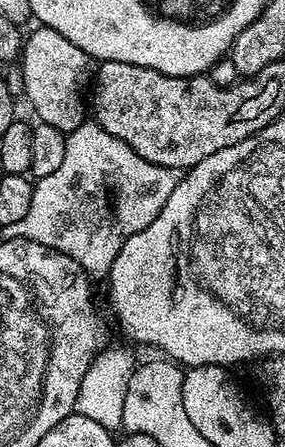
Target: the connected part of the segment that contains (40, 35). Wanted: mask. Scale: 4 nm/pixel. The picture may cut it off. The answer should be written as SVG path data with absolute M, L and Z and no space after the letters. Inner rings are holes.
M35 26L35 31L25 36L24 55L30 58L28 70L28 96L37 118L43 123L60 129L63 133L76 130L87 118L88 107L82 104L82 90L87 90L92 79L92 60L80 45L72 45L68 37L56 33L56 29Z

